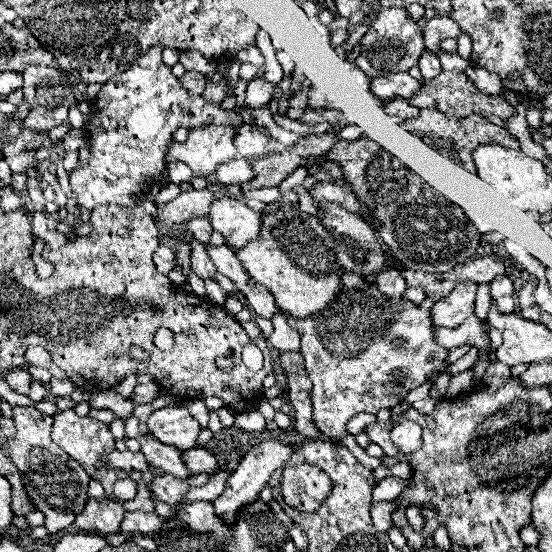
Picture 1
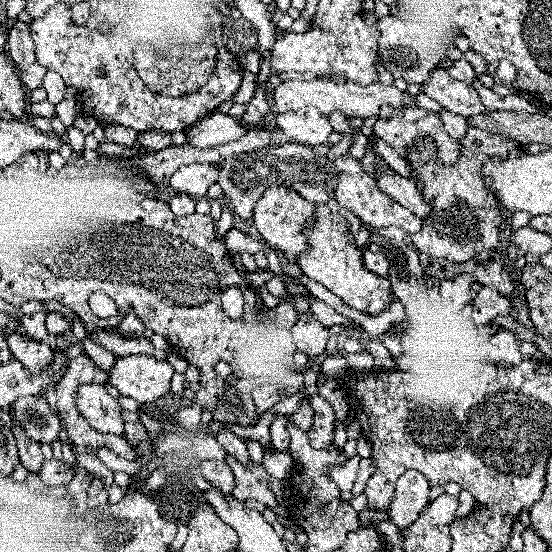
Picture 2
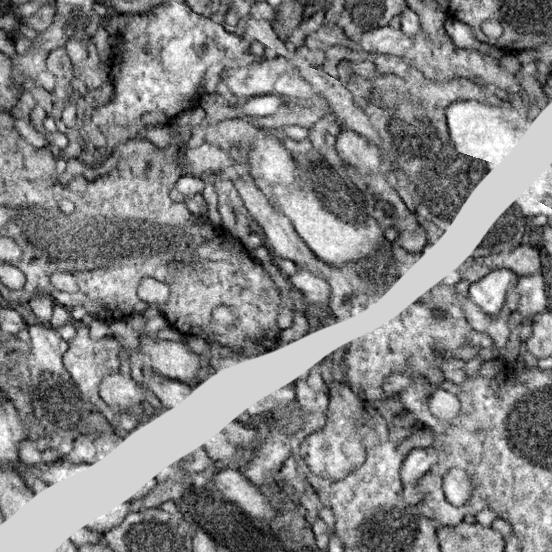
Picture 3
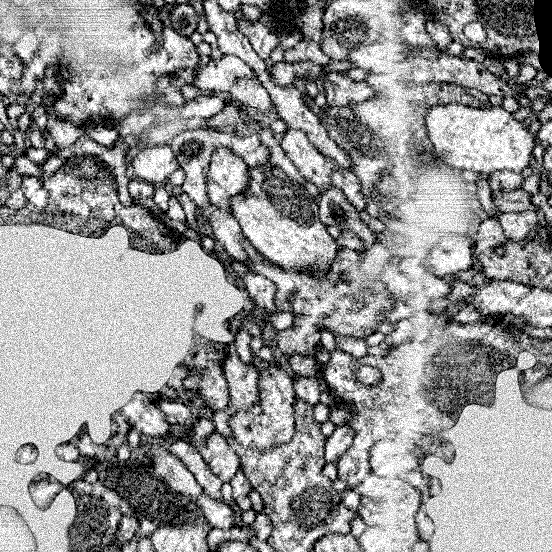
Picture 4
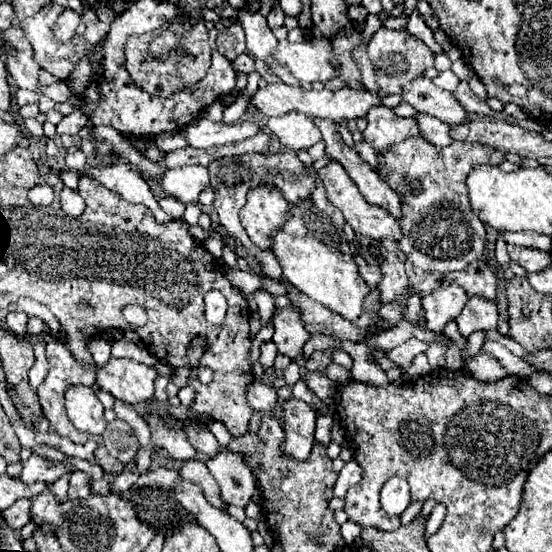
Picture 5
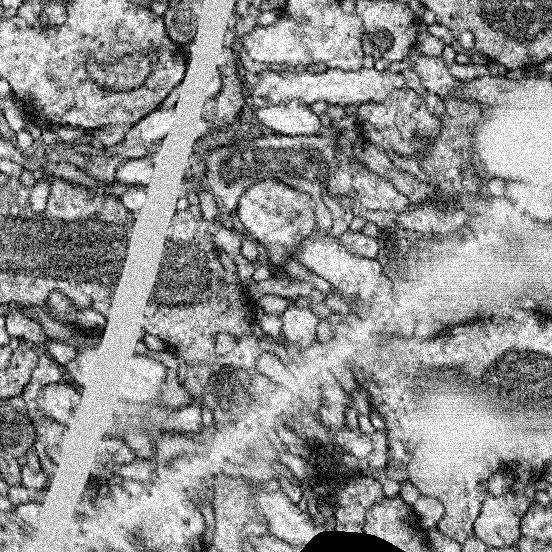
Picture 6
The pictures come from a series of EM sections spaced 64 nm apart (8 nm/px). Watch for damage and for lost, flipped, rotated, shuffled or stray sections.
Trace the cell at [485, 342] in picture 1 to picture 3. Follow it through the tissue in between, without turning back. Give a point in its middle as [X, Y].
[476, 319]

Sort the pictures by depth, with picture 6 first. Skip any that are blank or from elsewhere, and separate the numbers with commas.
6, 2, 5, 4, 3, 1

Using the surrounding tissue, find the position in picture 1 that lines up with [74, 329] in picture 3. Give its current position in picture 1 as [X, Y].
[57, 405]

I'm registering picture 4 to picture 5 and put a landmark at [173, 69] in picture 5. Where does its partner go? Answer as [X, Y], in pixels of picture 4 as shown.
[130, 51]

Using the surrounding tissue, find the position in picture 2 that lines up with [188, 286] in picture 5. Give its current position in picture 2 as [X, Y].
[203, 282]

